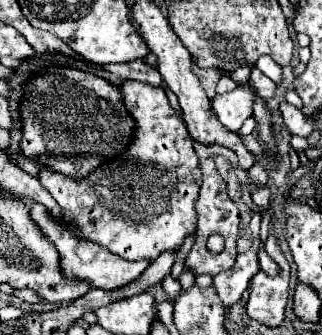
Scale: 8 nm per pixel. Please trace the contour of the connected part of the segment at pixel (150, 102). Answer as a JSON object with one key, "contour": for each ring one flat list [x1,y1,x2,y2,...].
{"contour":[[127,80,119,88,125,106,137,120,137,136,133,138,129,152,99,166,97,172,91,172,85,180,71,180,47,168,41,168,39,180,61,206,61,216,77,240,87,240,107,250,119,250,125,260,155,260,165,250,179,250,185,236,193,234,197,228,195,202,201,186,199,160,195,156,191,136,183,120,171,108,163,88,141,84,137,80]]}

